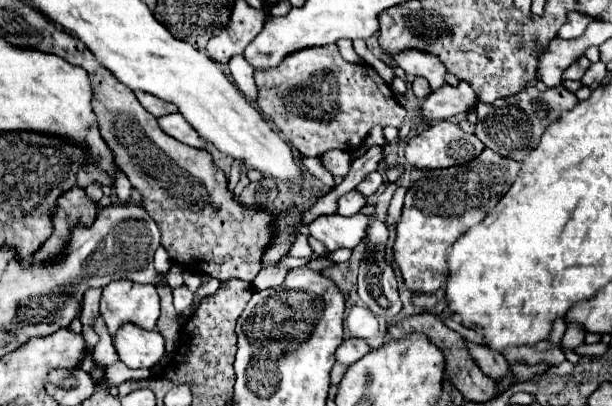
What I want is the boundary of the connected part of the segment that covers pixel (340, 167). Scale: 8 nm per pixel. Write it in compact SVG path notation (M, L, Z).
M334 149L330 153L324 153L322 163L332 175L342 175L344 177L350 171L350 155L342 153L338 149Z

